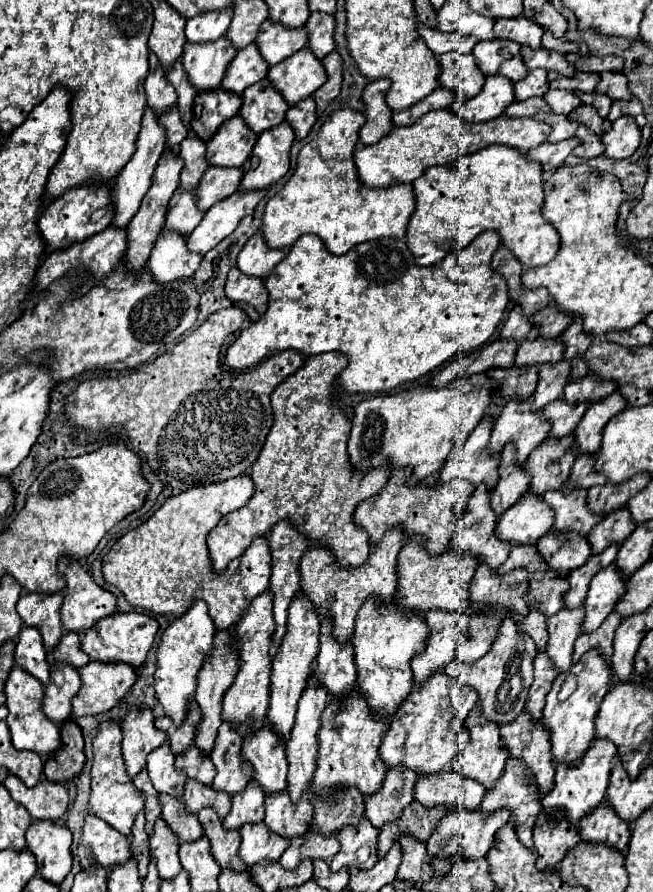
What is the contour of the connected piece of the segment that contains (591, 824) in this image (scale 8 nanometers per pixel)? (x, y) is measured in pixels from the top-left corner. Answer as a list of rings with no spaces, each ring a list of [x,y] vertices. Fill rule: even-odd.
[[[600,803],[596,811],[584,817],[578,823],[578,831],[582,839],[590,843],[608,843],[616,845],[616,849],[626,849],[630,841],[630,823],[616,817],[616,811],[608,803]]]

